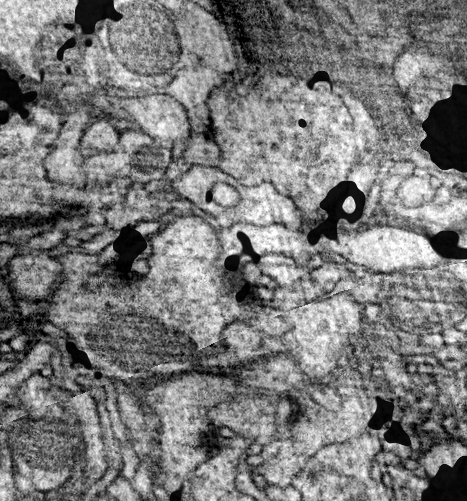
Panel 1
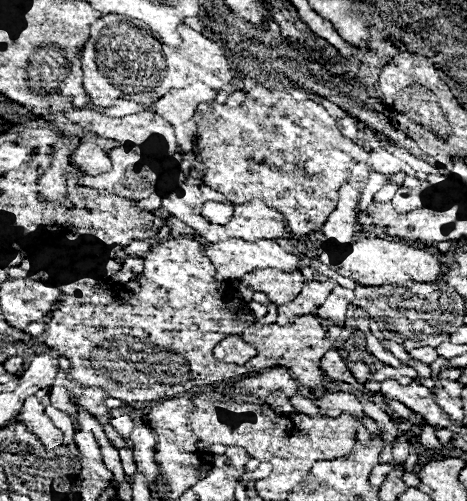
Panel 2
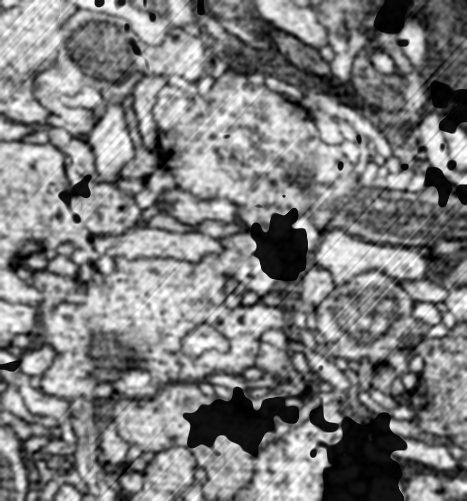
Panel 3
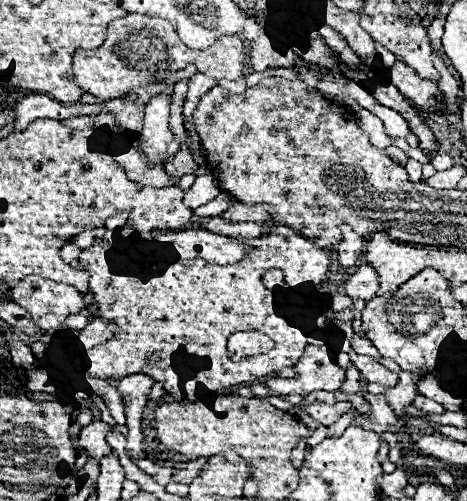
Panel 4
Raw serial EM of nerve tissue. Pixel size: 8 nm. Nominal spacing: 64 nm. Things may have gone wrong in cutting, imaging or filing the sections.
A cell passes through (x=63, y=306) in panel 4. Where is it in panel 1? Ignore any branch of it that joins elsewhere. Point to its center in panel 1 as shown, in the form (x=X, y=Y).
(x=33, y=275)

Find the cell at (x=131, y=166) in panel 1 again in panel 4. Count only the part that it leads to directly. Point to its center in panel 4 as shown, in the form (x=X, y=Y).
(x=158, y=142)

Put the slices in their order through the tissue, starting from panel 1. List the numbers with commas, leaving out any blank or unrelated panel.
1, 2, 3, 4

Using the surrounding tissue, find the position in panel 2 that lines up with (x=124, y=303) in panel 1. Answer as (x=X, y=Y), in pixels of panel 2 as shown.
(x=117, y=322)

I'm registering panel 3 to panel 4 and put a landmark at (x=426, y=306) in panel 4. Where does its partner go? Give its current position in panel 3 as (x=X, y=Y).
(x=381, y=304)

